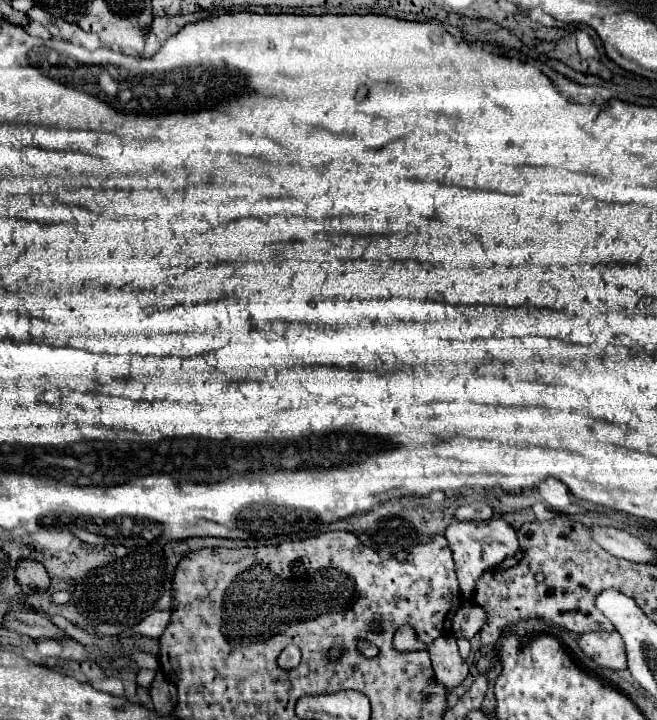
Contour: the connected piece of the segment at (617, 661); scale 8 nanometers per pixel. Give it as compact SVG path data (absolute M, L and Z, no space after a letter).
M590 632L582 634L578 640L580 648L586 656L590 656L598 666L612 668L612 670L626 670L626 652L624 642L618 632Z

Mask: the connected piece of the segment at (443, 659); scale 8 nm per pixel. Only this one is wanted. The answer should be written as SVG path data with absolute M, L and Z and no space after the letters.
M444 636L436 642L432 642L428 646L428 652L430 652L430 658L432 658L434 678L442 686L448 686L448 690L460 686L462 680L468 674L468 666L458 654L456 638L454 636Z

